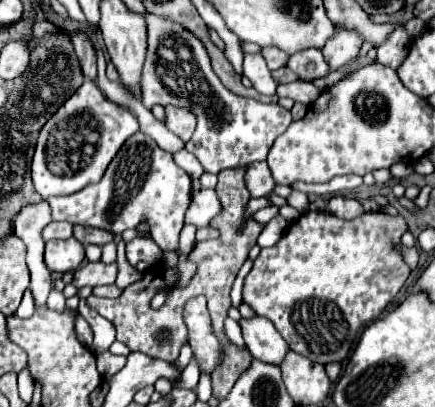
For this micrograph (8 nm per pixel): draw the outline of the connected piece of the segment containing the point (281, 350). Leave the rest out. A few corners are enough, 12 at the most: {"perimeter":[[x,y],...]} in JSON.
{"perimeter":[[265,317],[241,319],[251,355],[281,365],[287,341]]}

